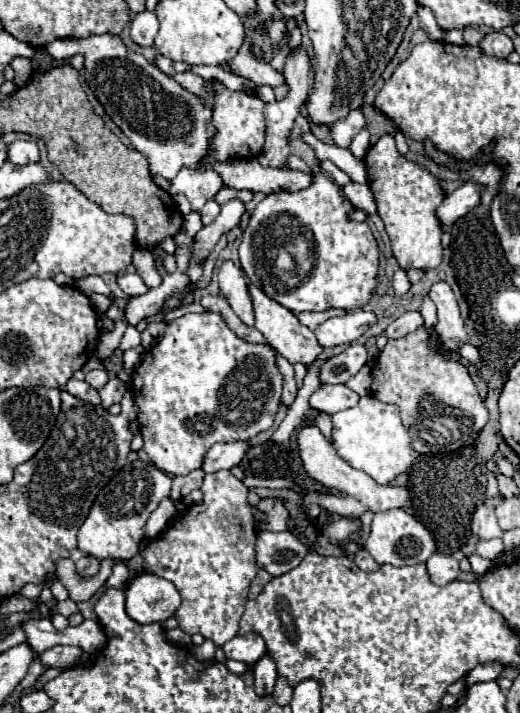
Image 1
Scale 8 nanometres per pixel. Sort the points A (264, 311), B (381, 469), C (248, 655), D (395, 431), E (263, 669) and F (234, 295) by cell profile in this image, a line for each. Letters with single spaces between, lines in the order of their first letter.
A
B D
C
E
F

